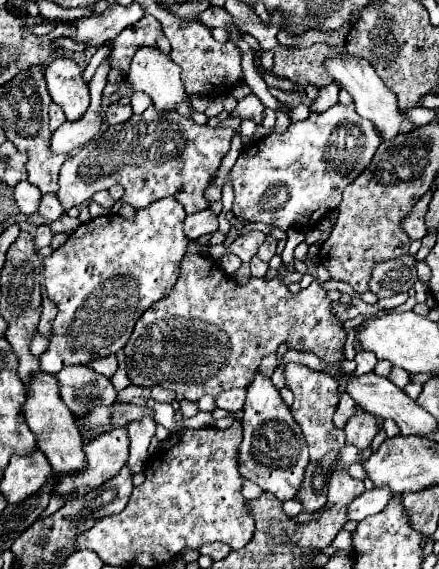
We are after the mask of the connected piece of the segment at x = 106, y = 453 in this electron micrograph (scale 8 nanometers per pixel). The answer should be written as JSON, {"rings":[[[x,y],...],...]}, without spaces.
{"rings":[[[116,428],[110,434],[102,434],[84,446],[88,468],[72,474],[60,476],[56,484],[56,494],[72,492],[72,498],[78,498],[92,488],[114,478],[128,460],[128,430]]]}

